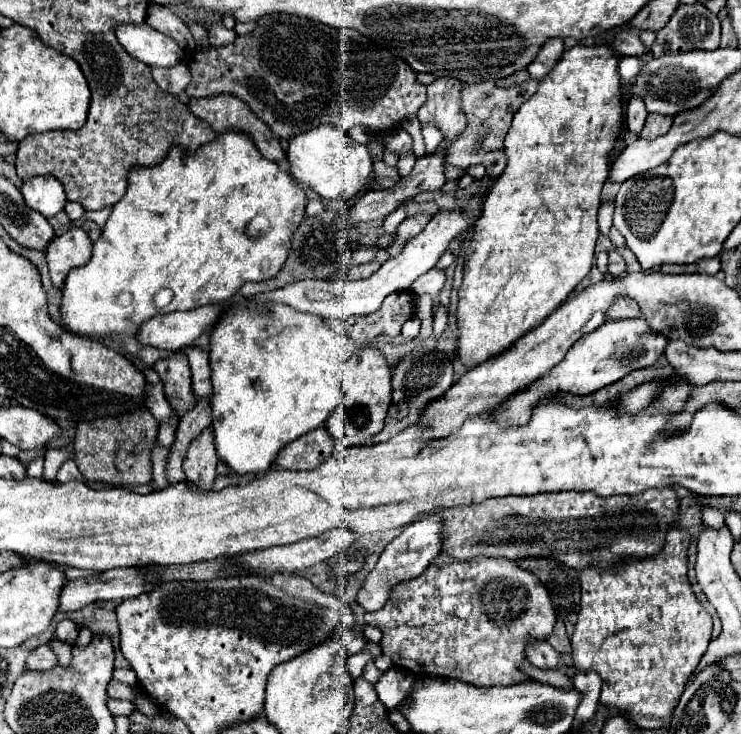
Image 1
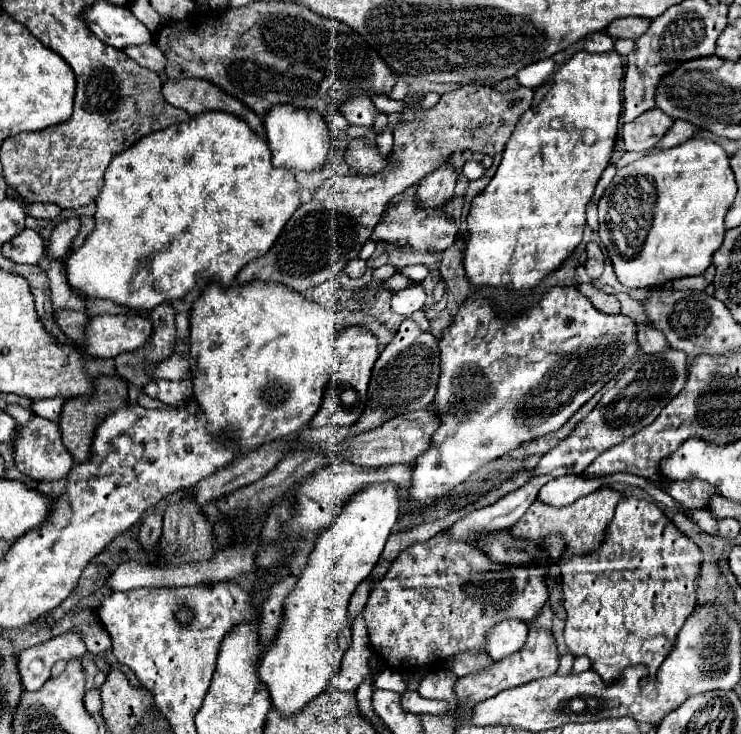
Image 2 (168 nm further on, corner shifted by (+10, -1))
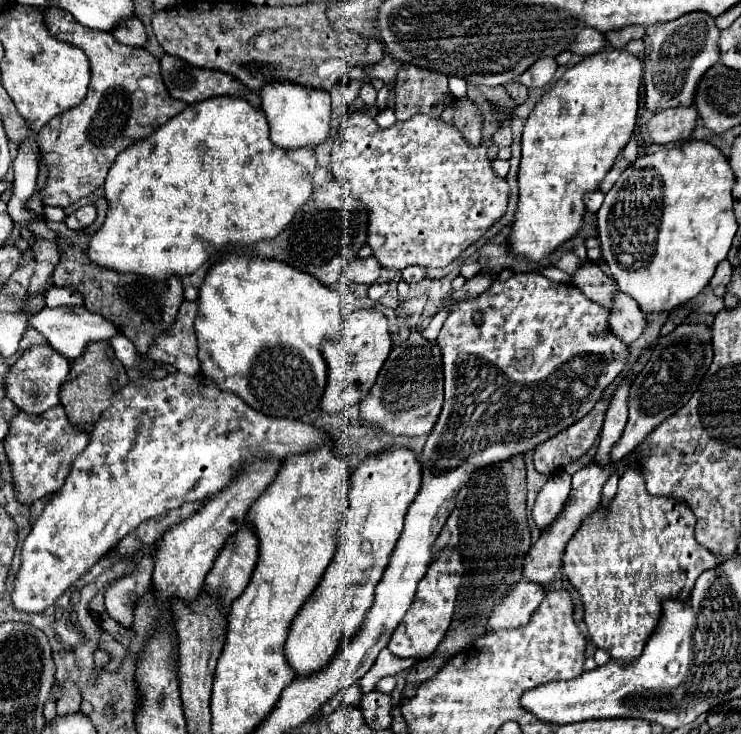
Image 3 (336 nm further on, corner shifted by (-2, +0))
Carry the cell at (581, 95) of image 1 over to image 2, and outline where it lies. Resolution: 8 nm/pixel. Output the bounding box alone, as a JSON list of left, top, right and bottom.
[464,52,624,298]

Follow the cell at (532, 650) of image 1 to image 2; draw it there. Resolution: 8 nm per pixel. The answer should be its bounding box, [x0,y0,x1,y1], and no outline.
[486,620,528,660]

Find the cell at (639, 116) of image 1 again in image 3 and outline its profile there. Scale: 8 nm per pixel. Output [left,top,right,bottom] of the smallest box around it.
[644,13,720,113]

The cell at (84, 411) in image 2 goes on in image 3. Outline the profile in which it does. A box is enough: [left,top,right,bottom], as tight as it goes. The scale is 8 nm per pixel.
[60,343,128,427]

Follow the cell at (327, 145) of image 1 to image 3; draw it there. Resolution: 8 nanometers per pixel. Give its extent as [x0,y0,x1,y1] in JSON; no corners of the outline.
[260,81,330,149]

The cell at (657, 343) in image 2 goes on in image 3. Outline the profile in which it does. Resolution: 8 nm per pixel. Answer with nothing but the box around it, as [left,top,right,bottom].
[608,291,646,345]

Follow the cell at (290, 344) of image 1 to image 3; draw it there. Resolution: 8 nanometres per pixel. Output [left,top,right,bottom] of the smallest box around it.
[194,253,342,417]

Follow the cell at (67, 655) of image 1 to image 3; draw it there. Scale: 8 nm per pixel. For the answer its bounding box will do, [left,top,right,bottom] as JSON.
[56,681,82,715]

